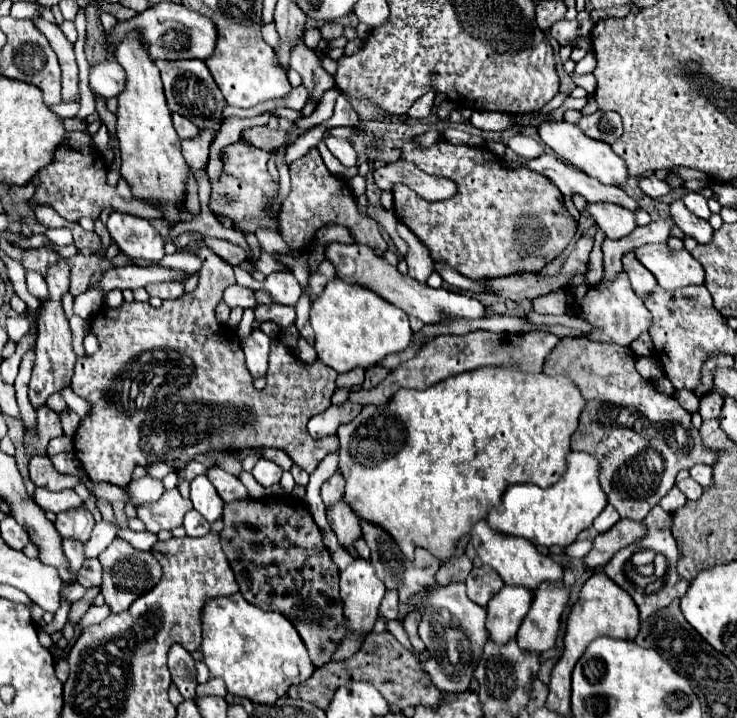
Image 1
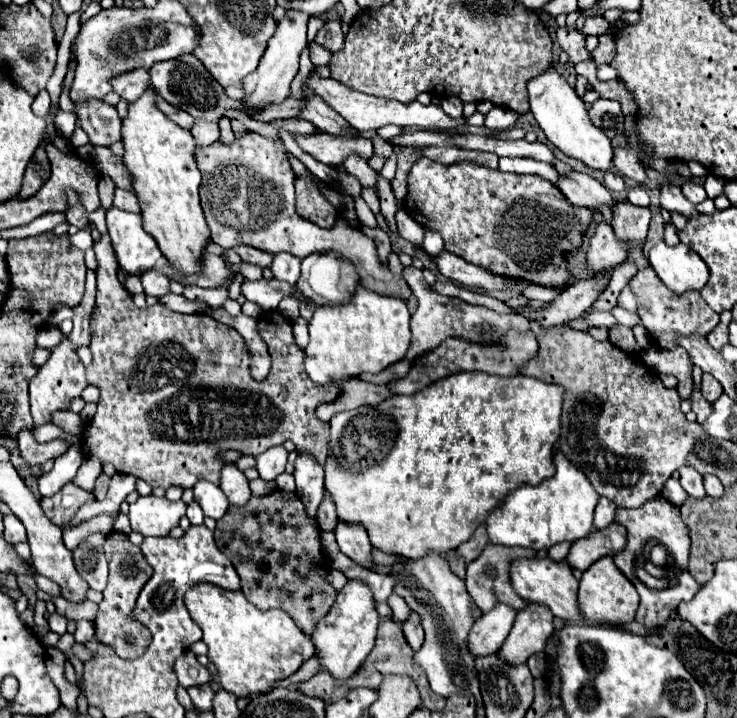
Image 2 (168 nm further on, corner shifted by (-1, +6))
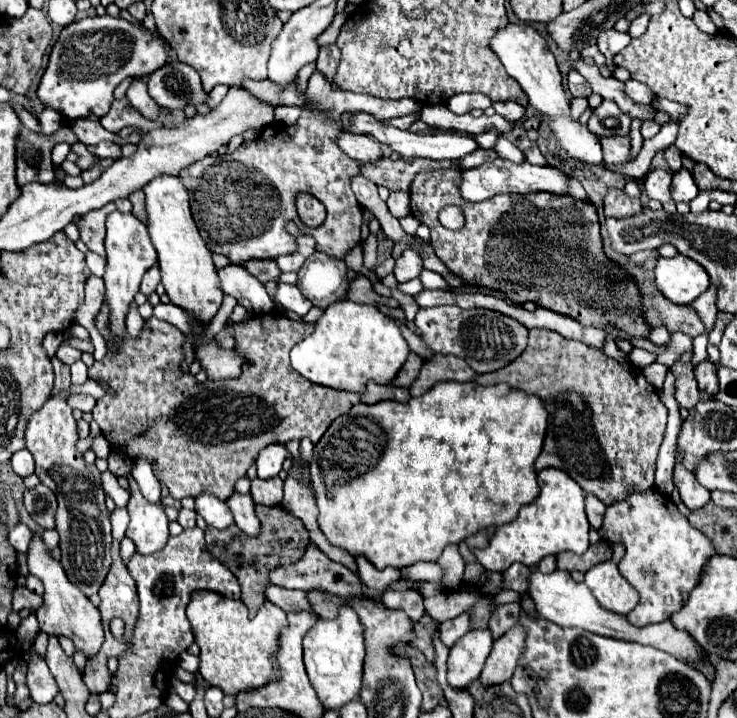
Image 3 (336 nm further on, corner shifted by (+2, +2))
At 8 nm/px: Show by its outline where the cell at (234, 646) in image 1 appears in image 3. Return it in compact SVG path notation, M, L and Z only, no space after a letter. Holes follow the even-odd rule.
M193 592L187 606L187 620L201 648L199 672L207 684L221 688L223 694L235 696L279 678L275 654L277 638L281 628L285 628L285 612L273 602L267 600L255 616L249 616L249 608L241 600L231 600L217 592Z

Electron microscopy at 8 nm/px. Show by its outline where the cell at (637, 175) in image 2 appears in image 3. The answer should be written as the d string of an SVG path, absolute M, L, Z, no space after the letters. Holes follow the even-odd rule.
M611 136L611 138L599 138L603 146L603 156L607 164L619 164L629 162L629 138L627 136Z

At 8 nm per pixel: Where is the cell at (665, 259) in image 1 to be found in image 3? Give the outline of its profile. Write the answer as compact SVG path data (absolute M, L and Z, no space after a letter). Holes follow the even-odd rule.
M677 254L675 258L659 258L655 278L663 296L673 304L691 304L709 288L705 268L683 254Z

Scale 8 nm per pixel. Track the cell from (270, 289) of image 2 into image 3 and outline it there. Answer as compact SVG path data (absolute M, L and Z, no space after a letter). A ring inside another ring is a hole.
M279 282L277 294L275 294L273 300L275 300L277 304L285 306L287 310L299 314L301 318L303 318L303 316L311 310L311 306L313 306L311 300L305 298L305 296L301 294L301 290L299 290L295 284L283 284L283 282Z

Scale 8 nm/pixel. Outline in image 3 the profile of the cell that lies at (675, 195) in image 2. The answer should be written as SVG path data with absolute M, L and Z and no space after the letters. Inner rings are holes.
M663 168L649 170L645 176L645 192L649 198L655 198L659 202L671 202L671 172Z

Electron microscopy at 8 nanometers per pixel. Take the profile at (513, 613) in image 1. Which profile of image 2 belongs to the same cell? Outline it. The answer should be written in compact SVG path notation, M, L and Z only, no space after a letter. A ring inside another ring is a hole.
M496 604L490 612L482 614L468 636L468 648L474 656L486 656L498 652L512 630L512 622L518 610L508 608L508 604Z

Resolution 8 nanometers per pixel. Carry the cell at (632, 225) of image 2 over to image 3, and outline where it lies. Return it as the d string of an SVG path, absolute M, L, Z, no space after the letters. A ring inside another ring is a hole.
M609 188L605 194L605 218L627 218L641 210L641 200L631 198L625 190Z

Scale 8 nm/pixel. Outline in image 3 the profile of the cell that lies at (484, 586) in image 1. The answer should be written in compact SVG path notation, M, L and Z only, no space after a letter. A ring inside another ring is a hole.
M499 604L489 620L489 630L493 632L493 638L501 638L511 626L517 624L519 620L519 610L521 604Z

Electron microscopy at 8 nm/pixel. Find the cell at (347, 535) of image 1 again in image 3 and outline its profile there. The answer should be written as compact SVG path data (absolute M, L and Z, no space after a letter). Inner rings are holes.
M361 556L357 558L357 566L359 566L359 576L361 576L365 588L371 592L385 592L389 584L401 580L401 570L397 570L397 568L377 570L369 560L365 560Z

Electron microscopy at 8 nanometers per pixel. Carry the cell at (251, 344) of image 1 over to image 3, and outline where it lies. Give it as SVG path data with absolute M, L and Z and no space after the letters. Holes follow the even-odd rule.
M157 304L153 308L153 316L177 326L183 334L189 334L189 330L191 330L189 316L185 316L185 312L181 308L177 308L175 304Z

